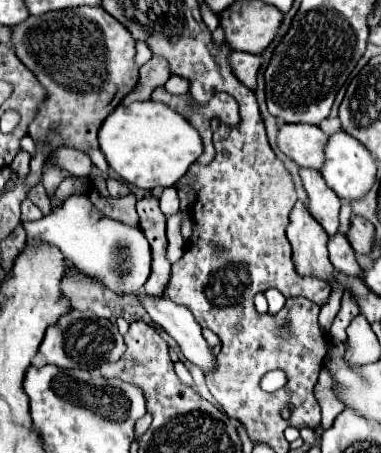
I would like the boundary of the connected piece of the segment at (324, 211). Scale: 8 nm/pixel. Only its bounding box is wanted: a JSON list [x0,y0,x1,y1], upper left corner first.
[299,167,341,235]

